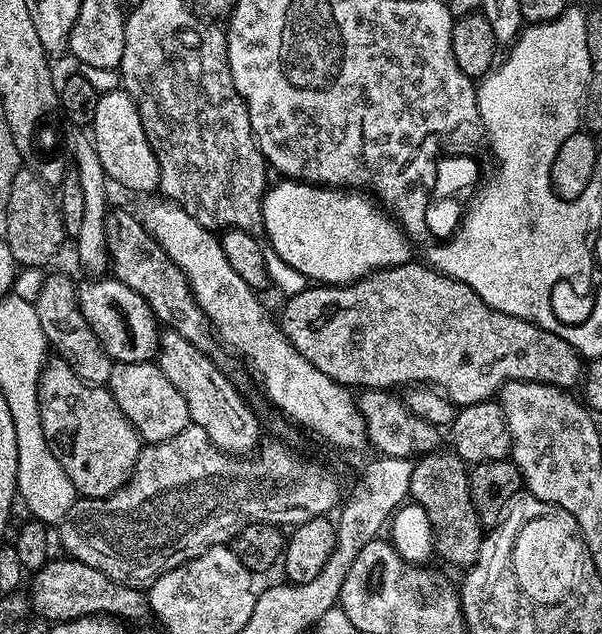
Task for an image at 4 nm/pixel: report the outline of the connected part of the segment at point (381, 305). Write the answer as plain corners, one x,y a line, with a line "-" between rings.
410,263
407,265
396,265
390,269
378,269
377,272
369,274
367,277
360,277
358,281
352,281
349,285
323,285
320,283
314,284
312,287
308,287
303,290
302,293
299,293
294,296
290,296
285,302
285,310
282,311
281,315
279,314
279,324
282,331
285,333
287,339
292,343
297,351
303,356
306,357
307,362
314,364
319,371
323,371
323,374
330,376
331,379
338,381
341,385
348,385
350,387
356,387
358,390
364,391
367,389
387,389
390,391
396,390
398,387
396,385
405,385
404,387
432,387
442,393
444,393
445,398
449,401
452,401
454,406
464,407
467,405
474,405
480,401
488,401
490,399
496,398
500,394
501,389
509,381
538,381
544,385
557,385
563,390
569,391
574,387
572,385
580,386
583,381
583,358
576,349
573,348
571,343
567,343
567,339
563,339
559,335
555,335
551,331
547,331
543,327
538,325
532,325
529,321
524,321
518,317
512,317
507,315
503,311
495,311
487,303
483,303
483,299
479,299
479,295
471,287
467,287
467,283
462,281
456,281
454,277
448,277
445,273
438,273
436,269
430,267
428,264
420,263
421,265
416,265
416,263

